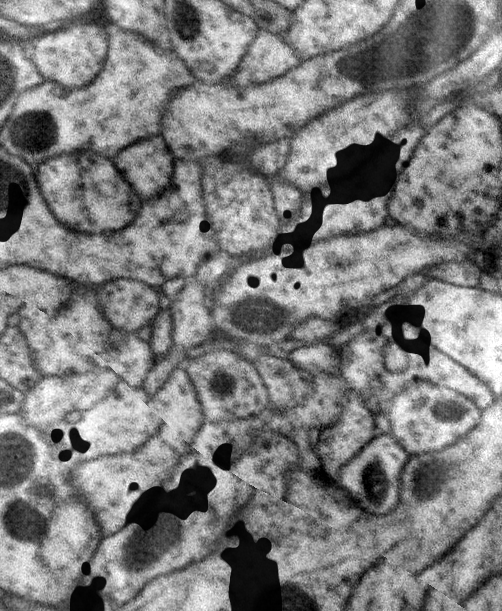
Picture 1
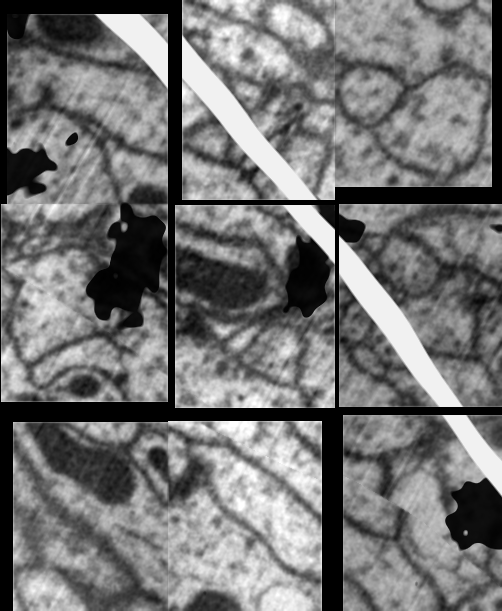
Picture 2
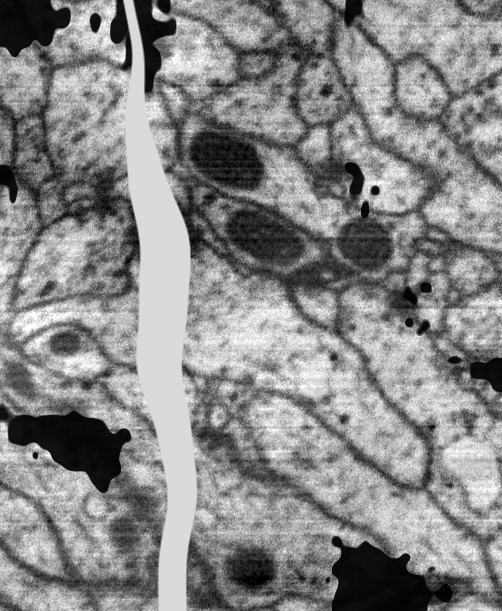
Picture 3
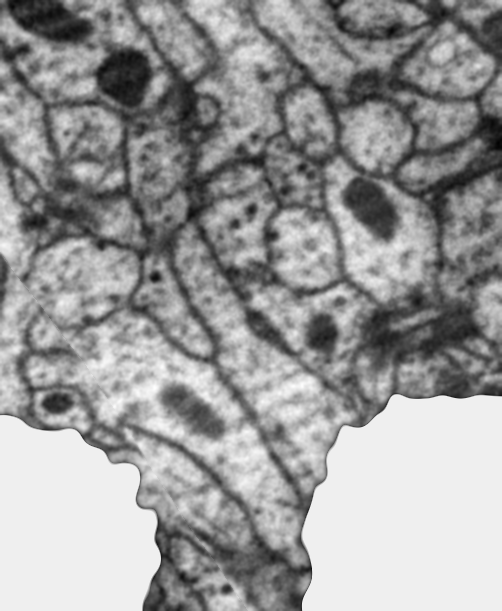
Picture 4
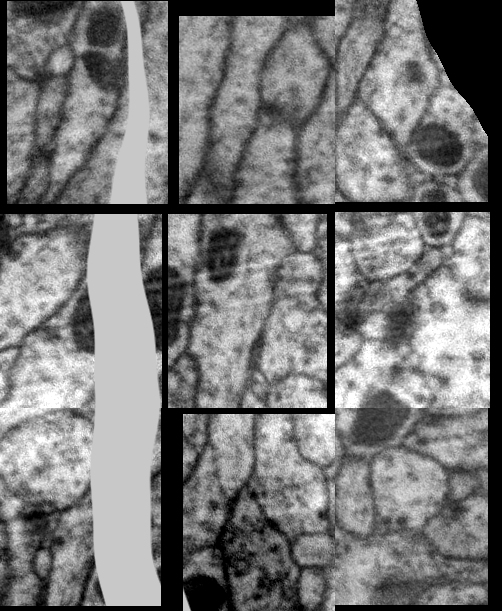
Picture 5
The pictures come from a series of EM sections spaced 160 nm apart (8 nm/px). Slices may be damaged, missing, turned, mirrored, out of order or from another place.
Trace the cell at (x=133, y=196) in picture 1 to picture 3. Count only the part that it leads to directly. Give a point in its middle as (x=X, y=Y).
(x=496, y=124)

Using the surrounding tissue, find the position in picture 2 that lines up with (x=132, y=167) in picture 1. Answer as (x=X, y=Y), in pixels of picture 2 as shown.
(x=386, y=97)

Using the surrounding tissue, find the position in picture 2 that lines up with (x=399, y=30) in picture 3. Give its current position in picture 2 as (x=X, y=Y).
(x=345, y=23)

